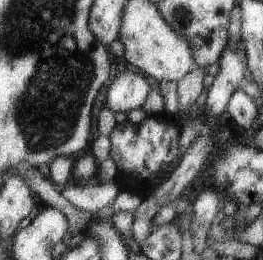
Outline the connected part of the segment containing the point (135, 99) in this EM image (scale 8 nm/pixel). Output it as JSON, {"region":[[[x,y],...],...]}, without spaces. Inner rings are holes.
{"region":[[[125,69],[117,74],[107,90],[105,104],[113,112],[131,112],[147,102],[149,92],[151,86],[145,76]]]}

